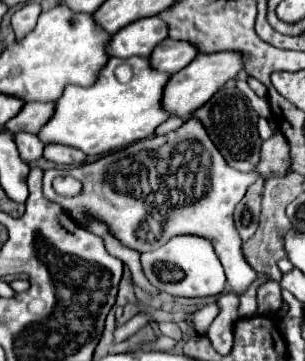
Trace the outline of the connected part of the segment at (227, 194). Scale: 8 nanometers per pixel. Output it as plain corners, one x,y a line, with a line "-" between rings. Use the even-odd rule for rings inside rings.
187,120
181,128
161,138
139,140
97,162
67,170
47,170
43,176
43,194
51,202
57,202
81,228
87,230
89,218
103,222
123,246
137,252
155,250
179,234
207,238
225,268
227,288
243,294
257,280
257,272
243,258
243,242
233,224
233,210
255,176
227,166
217,146
207,138
209,134
201,120
-
157,140
165,140
165,144
159,146
-
55,176
77,178
83,182
83,194
77,198
55,194
51,188

